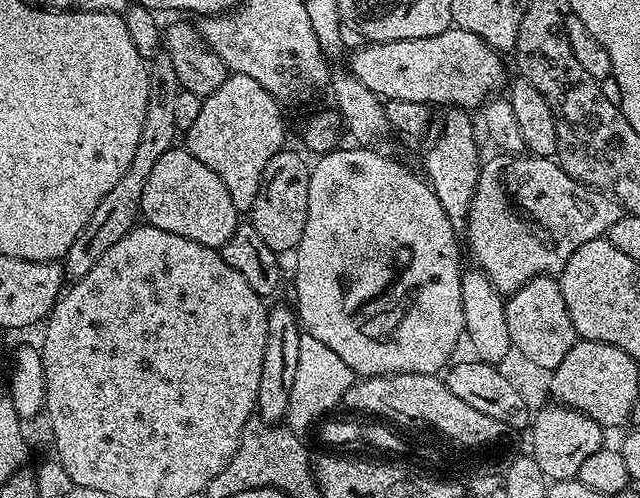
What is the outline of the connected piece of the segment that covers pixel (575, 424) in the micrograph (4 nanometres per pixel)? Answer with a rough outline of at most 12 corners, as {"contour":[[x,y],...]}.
{"contour":[[556,402],[532,417],[546,481],[572,480],[606,443],[601,425]]}

